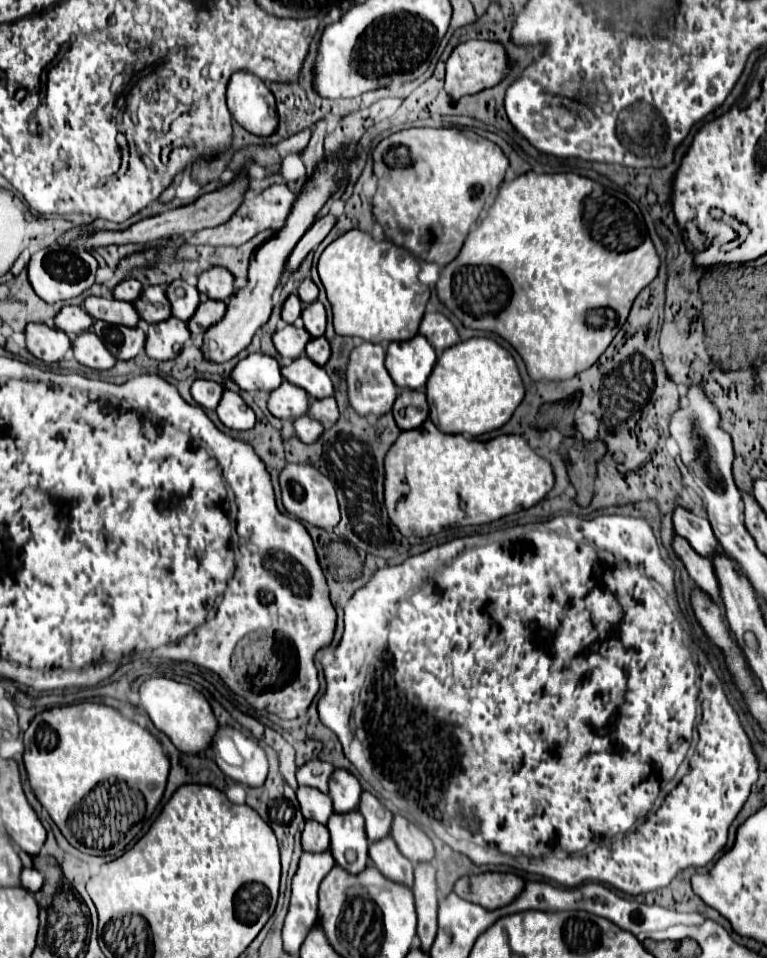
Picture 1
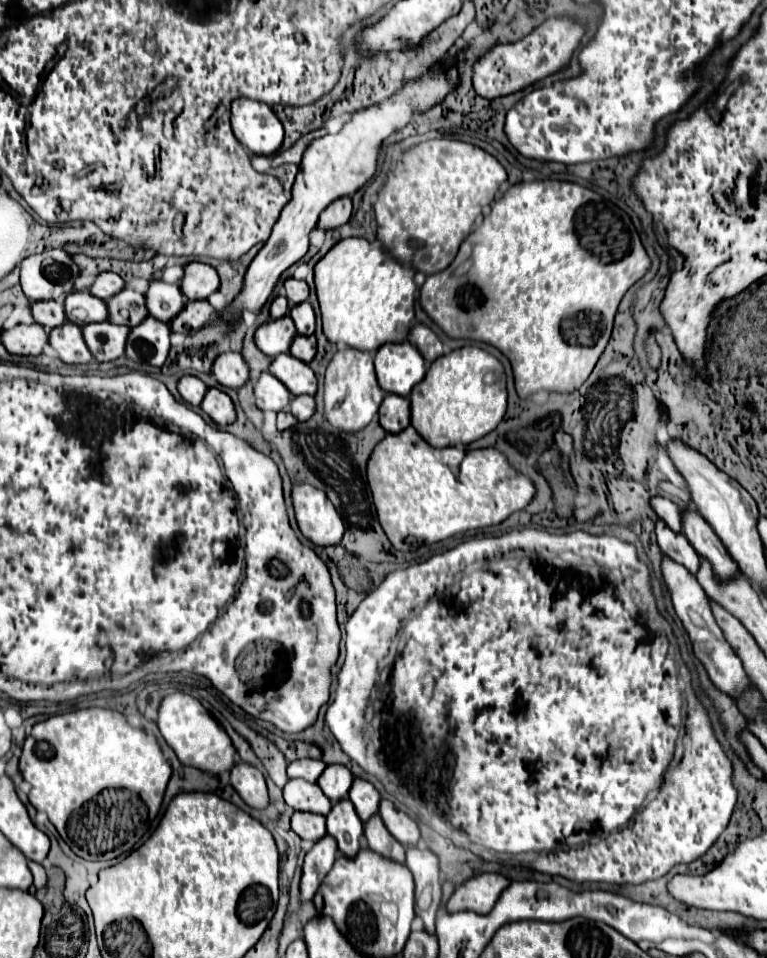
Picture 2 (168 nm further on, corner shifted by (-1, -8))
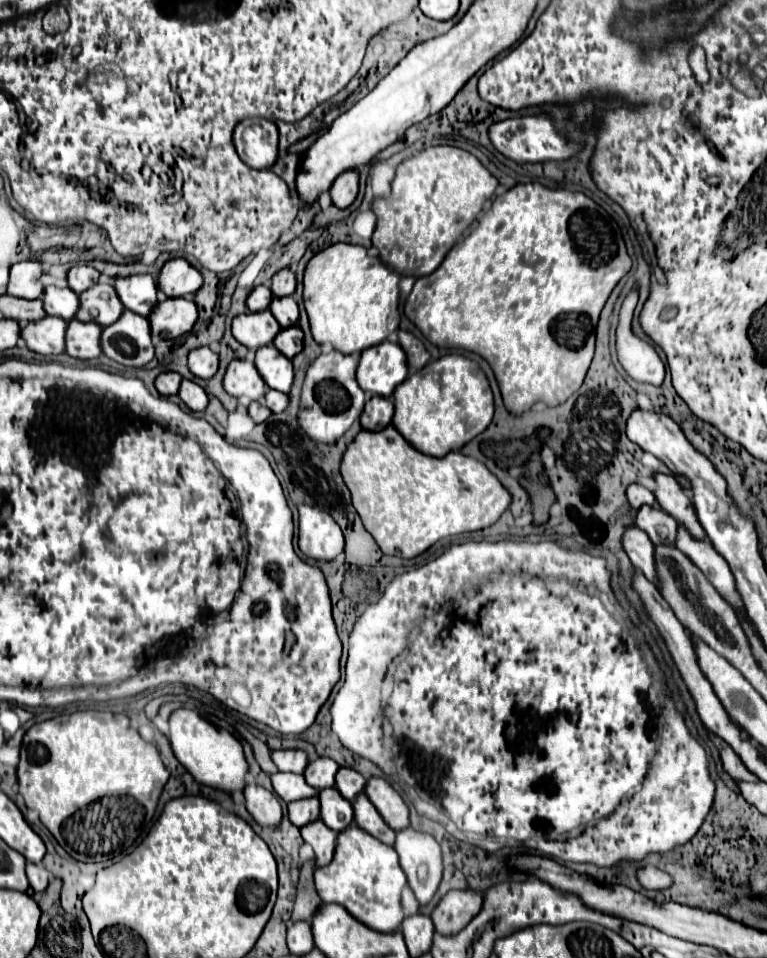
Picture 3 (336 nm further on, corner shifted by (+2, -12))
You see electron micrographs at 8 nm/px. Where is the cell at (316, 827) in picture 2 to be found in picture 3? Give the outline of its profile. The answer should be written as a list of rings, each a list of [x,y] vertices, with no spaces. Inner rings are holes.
[[[318,797],[312,799],[298,799],[288,803],[288,817],[296,827],[302,827],[320,817],[320,803]]]

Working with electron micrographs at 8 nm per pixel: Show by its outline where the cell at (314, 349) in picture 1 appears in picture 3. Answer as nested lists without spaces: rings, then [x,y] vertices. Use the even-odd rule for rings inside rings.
[[[300,327],[282,329],[280,335],[276,335],[276,341],[272,341],[288,359],[292,359],[296,353],[302,351],[302,331]]]

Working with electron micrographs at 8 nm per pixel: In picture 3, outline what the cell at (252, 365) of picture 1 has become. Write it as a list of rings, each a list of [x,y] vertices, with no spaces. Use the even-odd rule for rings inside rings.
[[[198,347],[188,353],[188,369],[200,379],[210,379],[218,369],[218,355],[210,347]]]

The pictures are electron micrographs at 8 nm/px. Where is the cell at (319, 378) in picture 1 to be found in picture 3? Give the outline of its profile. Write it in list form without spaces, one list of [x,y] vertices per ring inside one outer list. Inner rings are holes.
[[[272,345],[260,347],[256,351],[254,365],[270,389],[276,389],[282,393],[290,391],[290,385],[294,379],[292,361],[288,357],[284,357],[276,347],[272,347]]]

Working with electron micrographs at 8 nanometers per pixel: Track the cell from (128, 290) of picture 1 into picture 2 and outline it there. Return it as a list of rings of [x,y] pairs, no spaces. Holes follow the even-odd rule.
[[[101,273],[93,283],[91,291],[95,297],[107,301],[111,299],[111,295],[115,295],[115,291],[123,291],[123,287],[125,287],[125,281],[117,273]]]

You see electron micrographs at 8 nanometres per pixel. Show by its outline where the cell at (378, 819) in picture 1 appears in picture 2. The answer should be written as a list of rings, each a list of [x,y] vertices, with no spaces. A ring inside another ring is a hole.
[[[363,779],[353,781],[353,787],[349,791],[349,801],[355,805],[357,815],[363,823],[367,823],[373,815],[377,815],[379,811],[379,803],[381,803],[381,795],[377,793],[377,789]]]

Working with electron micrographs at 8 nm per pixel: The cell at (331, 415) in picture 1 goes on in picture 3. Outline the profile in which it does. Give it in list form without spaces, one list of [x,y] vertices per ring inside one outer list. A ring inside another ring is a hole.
[[[268,389],[266,395],[264,395],[264,405],[272,411],[272,413],[280,413],[286,409],[288,405],[288,395],[280,393],[280,391],[274,391],[274,389]]]

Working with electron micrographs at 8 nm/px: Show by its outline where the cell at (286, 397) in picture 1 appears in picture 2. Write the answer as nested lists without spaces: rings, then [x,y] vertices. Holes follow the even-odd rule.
[[[261,373],[257,383],[255,383],[255,393],[257,393],[257,405],[261,411],[287,411],[287,403],[291,403],[291,393],[287,391],[287,387],[283,387],[283,383],[279,383],[279,379],[275,379],[275,375],[271,373]]]

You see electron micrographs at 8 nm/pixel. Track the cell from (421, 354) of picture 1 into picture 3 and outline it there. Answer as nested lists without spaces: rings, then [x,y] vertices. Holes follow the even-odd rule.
[[[384,341],[360,353],[356,381],[362,391],[392,397],[396,385],[406,379],[406,355],[400,345]]]

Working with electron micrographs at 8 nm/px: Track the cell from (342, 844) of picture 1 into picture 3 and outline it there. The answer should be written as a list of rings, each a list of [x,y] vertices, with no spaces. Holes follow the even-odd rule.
[[[328,787],[328,791],[318,793],[318,799],[320,799],[320,817],[328,827],[342,831],[352,825],[354,821],[352,803],[348,803],[340,795],[340,791],[336,791],[334,787]]]

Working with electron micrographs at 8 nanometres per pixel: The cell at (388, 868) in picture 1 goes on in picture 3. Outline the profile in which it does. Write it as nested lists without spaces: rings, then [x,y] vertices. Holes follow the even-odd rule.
[[[364,793],[356,795],[356,799],[352,801],[352,807],[354,807],[354,821],[360,829],[368,831],[370,835],[374,835],[386,845],[394,845],[396,833],[384,823],[382,815],[376,811],[376,807],[370,803],[370,799]]]

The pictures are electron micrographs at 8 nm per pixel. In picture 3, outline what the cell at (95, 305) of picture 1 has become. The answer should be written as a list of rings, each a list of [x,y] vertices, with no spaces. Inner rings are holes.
[[[54,285],[44,287],[42,303],[46,315],[56,315],[62,317],[64,321],[72,321],[78,311],[78,297],[68,287],[54,287]]]

